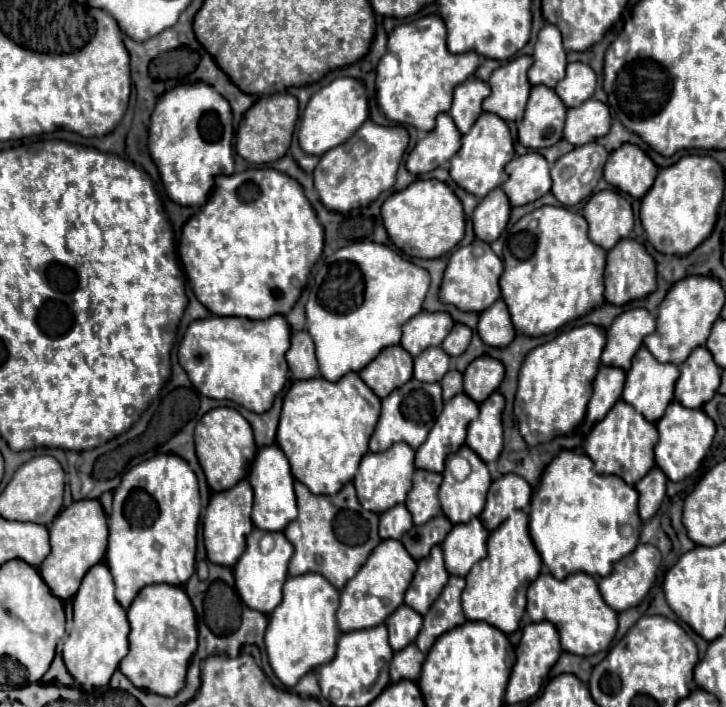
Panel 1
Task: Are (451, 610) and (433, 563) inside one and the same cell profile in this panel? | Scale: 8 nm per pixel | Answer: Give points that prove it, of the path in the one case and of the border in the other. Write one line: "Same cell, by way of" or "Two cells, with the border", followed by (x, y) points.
Two cells, with the border (424, 616), (429, 612), (431, 605), (439, 598), (439, 595), (442, 593), (442, 590), (446, 587), (446, 584), (448, 583), (450, 576)

